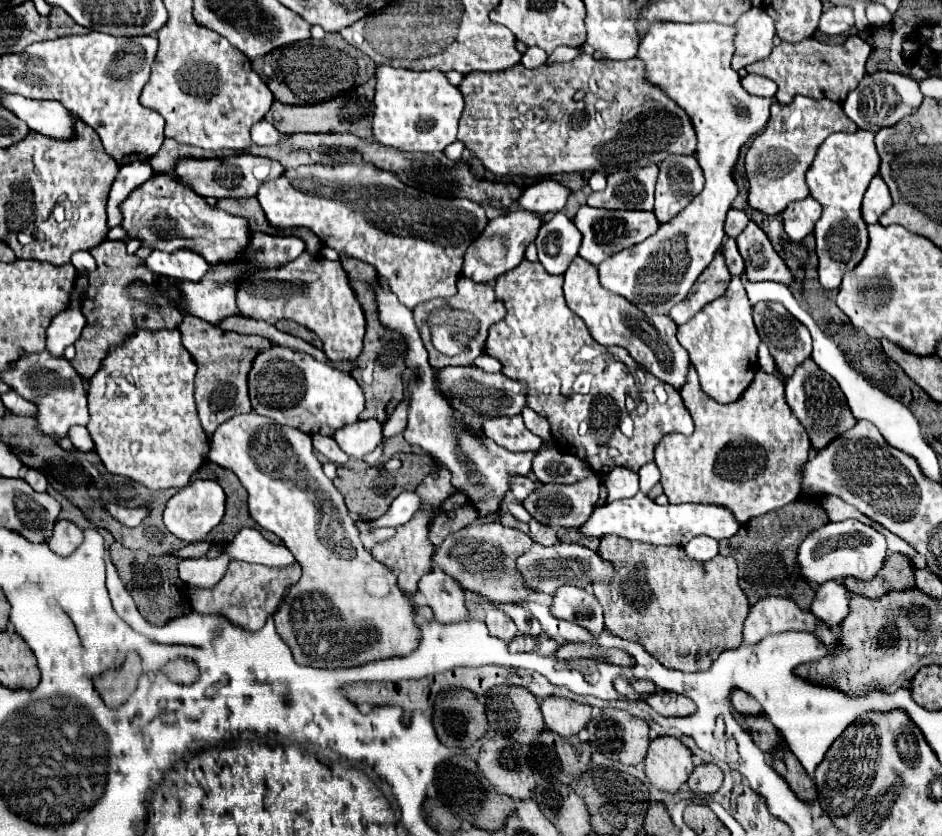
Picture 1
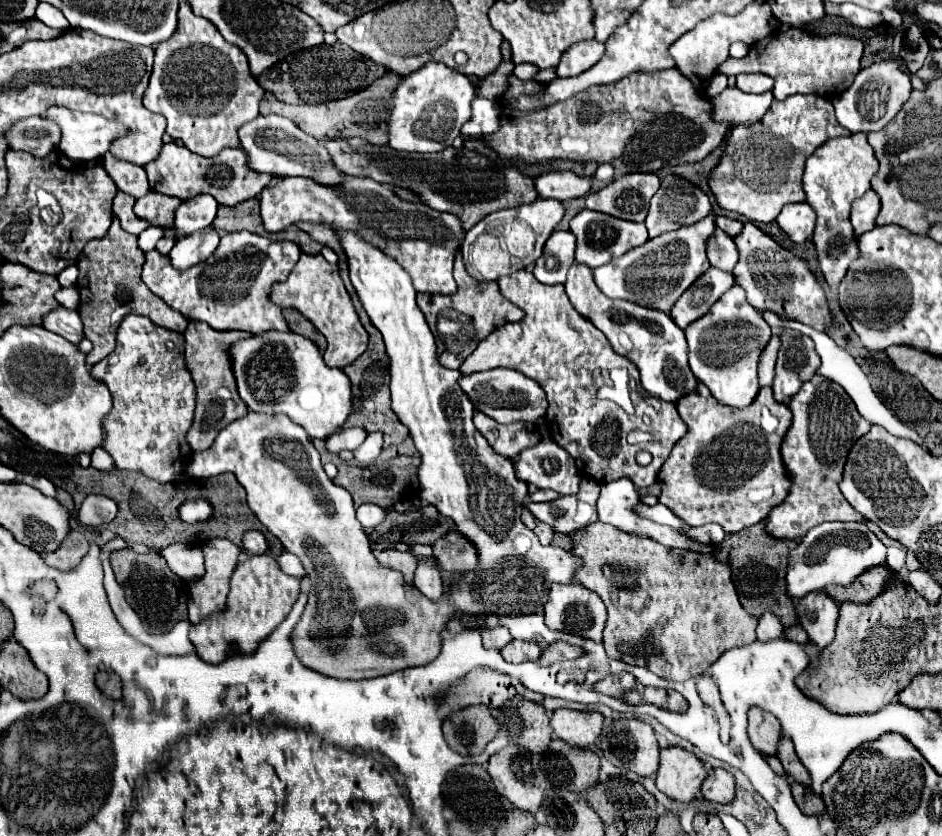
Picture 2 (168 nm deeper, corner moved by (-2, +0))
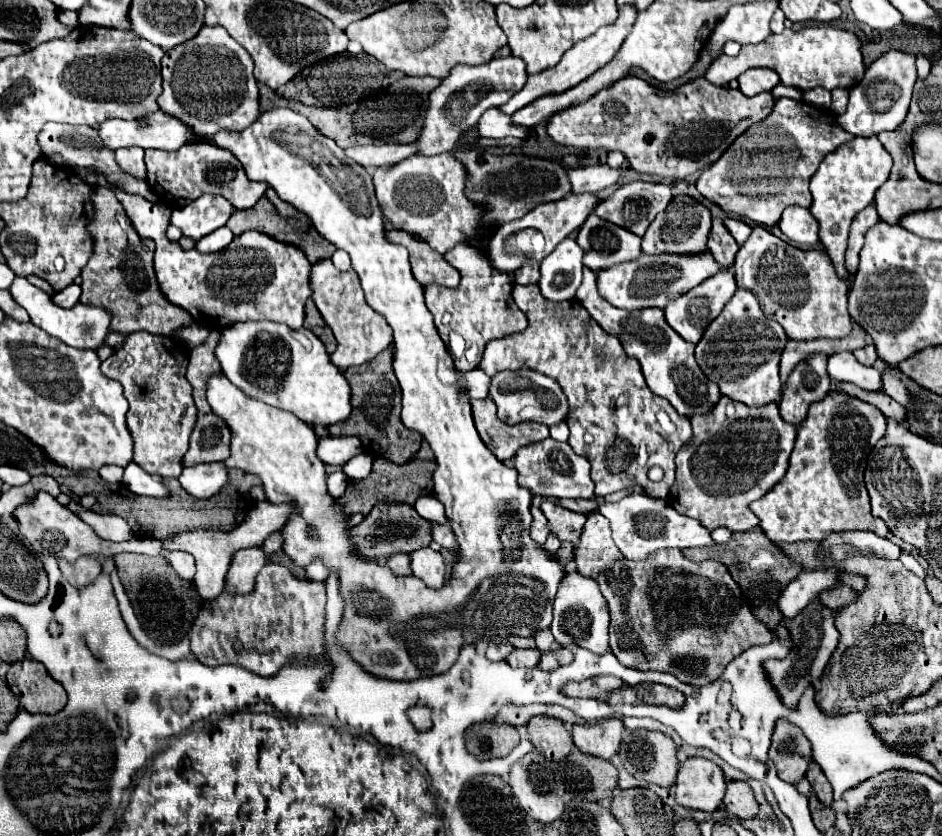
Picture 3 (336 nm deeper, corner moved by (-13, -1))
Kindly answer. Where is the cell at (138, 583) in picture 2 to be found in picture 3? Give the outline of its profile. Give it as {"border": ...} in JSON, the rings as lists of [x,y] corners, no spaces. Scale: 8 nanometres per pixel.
{"border":[[[122,553],[116,555],[114,561],[118,577],[126,587],[136,617],[140,619],[148,637],[158,643],[174,643],[188,635],[198,611],[202,609],[202,599],[196,595],[196,591],[192,591],[192,583],[180,579],[166,557]]]}

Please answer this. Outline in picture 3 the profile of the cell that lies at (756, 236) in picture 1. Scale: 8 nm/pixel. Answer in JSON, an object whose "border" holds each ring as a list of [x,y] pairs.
{"border":[[[756,225],[736,255],[734,275],[738,287],[752,291],[766,317],[778,321],[790,339],[838,339],[852,331],[846,309],[848,283],[838,279],[826,253],[796,249]]]}

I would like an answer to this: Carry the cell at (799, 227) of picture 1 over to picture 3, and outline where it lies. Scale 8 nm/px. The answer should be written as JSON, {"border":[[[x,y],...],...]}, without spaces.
{"border":[[[786,207],[778,227],[794,243],[814,245],[814,243],[820,241],[818,239],[818,221],[810,213],[810,209],[804,209],[804,207]]]}

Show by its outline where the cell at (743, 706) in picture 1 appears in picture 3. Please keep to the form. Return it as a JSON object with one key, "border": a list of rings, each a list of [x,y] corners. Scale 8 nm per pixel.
{"border":[[[778,719],[774,725],[768,757],[776,765],[782,781],[796,783],[804,777],[808,763],[812,761],[810,741],[796,725],[786,719]]]}

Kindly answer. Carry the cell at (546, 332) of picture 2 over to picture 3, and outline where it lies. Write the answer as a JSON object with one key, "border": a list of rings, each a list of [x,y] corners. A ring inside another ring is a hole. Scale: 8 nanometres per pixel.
{"border":[[[514,285],[512,295],[516,305],[526,313],[528,327],[522,333],[490,341],[484,349],[484,357],[478,369],[488,373],[490,377],[504,369],[510,371],[534,369],[560,383],[570,405],[570,411],[566,415],[566,423],[570,427],[568,443],[576,455],[584,455],[590,461],[592,481],[596,483],[596,495],[604,497],[614,491],[628,489],[632,485],[642,485],[650,497],[666,499],[672,483],[675,482],[674,459],[670,461],[670,467],[662,467],[664,469],[662,481],[658,483],[650,481],[648,479],[650,467],[634,467],[638,463],[636,461],[638,445],[640,441],[646,443],[648,465],[650,461],[656,462],[657,457],[654,454],[660,447],[666,448],[676,457],[680,445],[688,443],[692,437],[690,419],[678,415],[676,409],[666,399],[660,401],[660,397],[656,397],[648,389],[638,361],[634,357],[628,357],[622,349],[620,339],[606,333],[580,303],[576,301],[552,303],[542,295],[538,285]],[[624,391],[630,391],[628,405],[616,407],[610,421],[610,401],[618,401],[618,397]],[[610,451],[614,451],[624,463],[632,467],[612,467]]]}

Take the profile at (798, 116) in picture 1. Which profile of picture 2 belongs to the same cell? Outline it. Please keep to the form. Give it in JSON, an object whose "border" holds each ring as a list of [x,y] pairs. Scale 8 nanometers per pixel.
{"border":[[[793,94],[785,100],[773,100],[761,120],[749,126],[733,128],[719,164],[709,174],[709,188],[719,208],[737,212],[751,222],[773,222],[785,204],[805,200],[801,176],[805,160],[829,138],[849,136],[835,120],[835,110],[823,96]]]}

